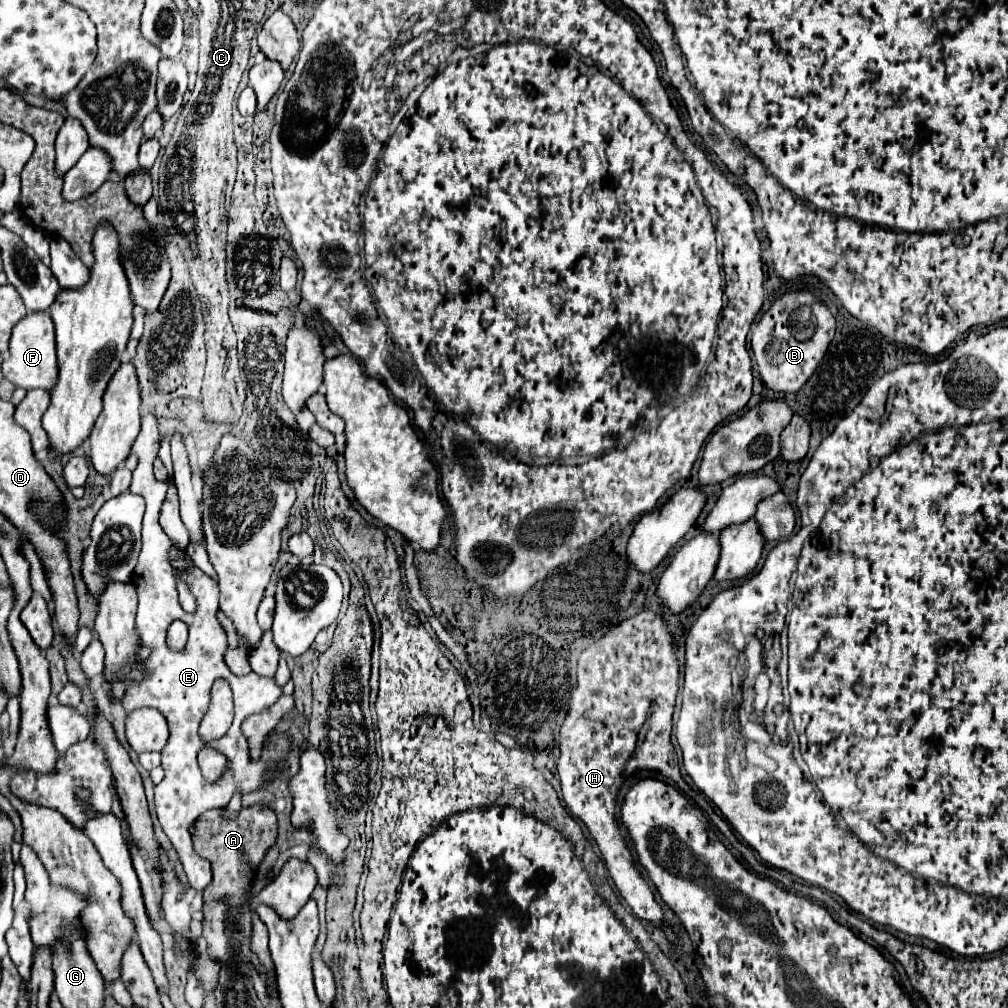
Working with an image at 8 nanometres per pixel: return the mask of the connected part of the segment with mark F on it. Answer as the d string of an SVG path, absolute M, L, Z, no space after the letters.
M47 312L43 314L27 314L11 334L11 344L9 344L9 356L3 362L3 376L13 382L19 388L33 390L33 388L43 388L43 390L53 390L59 370L57 370L57 356L55 356L55 330L51 316Z

